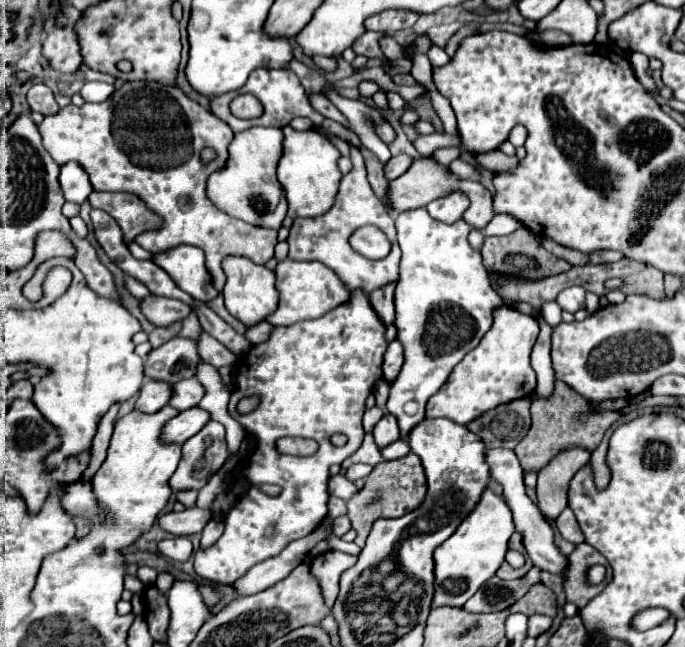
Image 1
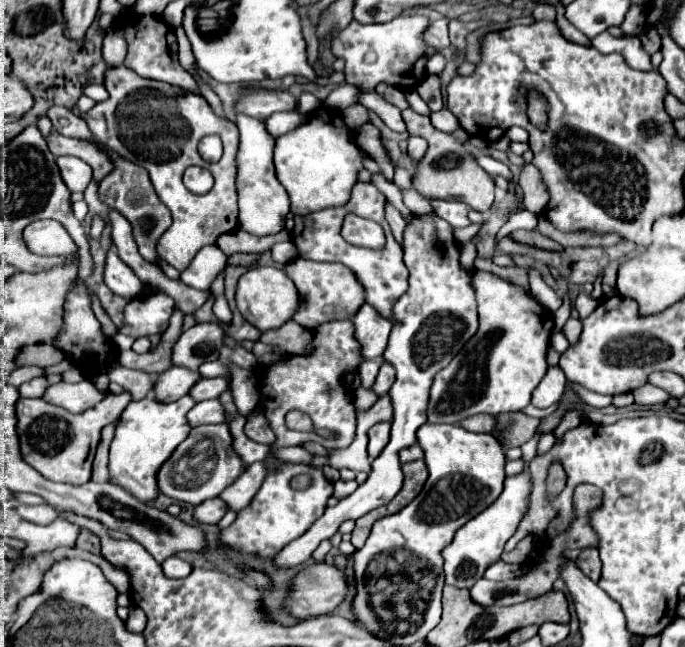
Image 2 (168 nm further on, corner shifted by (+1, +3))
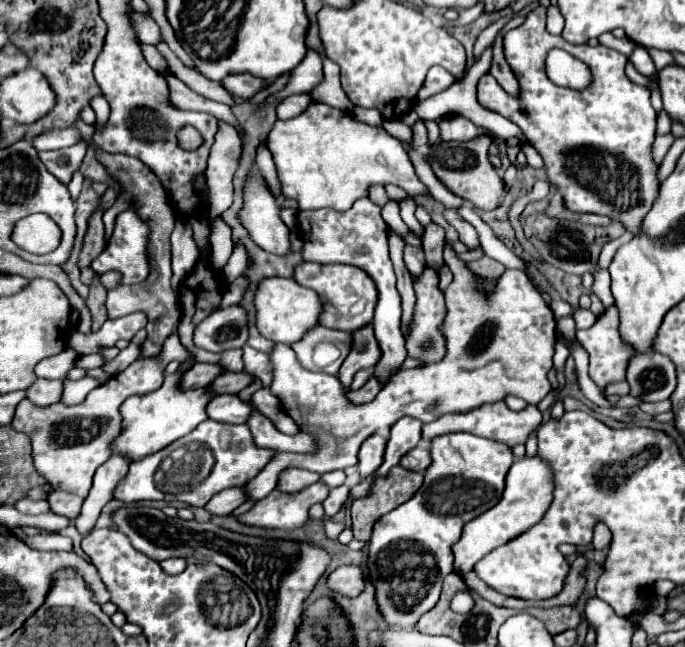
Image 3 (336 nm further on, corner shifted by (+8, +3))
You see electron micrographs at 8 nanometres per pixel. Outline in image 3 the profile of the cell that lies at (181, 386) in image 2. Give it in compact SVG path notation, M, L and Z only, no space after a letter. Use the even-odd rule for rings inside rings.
M195 363L191 369L181 373L179 387L181 389L199 389L209 385L217 375L221 373L221 367L207 365L207 363Z

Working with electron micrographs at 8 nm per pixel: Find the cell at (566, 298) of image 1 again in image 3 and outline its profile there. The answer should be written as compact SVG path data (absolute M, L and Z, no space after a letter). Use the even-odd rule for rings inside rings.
M579 307L579 309L575 309L573 319L575 319L577 329L587 329L587 327L591 327L591 325L595 323L597 317L591 313L591 309L583 309L583 307Z

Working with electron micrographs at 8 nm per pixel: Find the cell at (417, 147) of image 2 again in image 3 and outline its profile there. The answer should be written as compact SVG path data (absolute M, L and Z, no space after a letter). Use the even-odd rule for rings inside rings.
M417 121L417 125L413 127L413 149L421 147L427 143L427 129L423 125L423 121Z

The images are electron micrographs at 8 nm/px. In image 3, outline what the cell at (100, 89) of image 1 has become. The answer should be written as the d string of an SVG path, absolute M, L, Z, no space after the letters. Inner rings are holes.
M103 95L93 97L91 107L93 107L93 111L97 113L97 121L99 121L99 123L105 123L105 121L107 121L107 115L109 115L109 103L105 101L105 97L103 97Z

